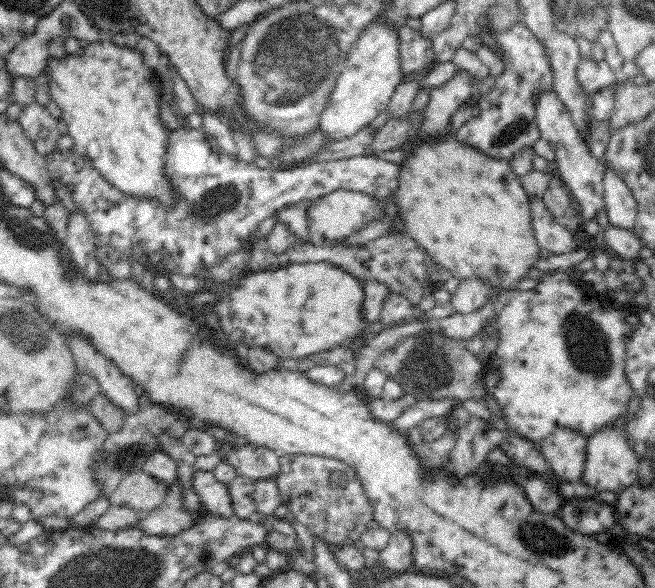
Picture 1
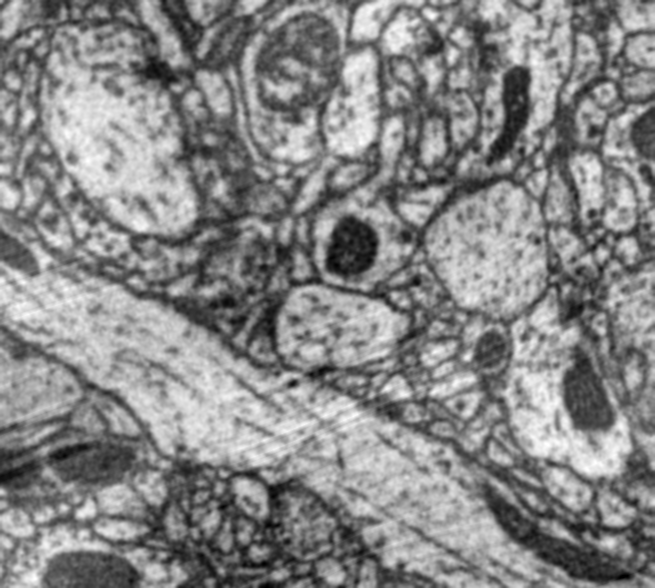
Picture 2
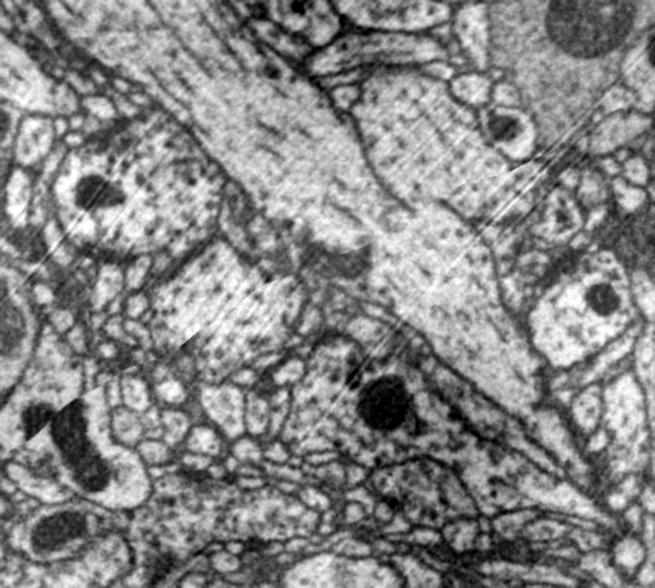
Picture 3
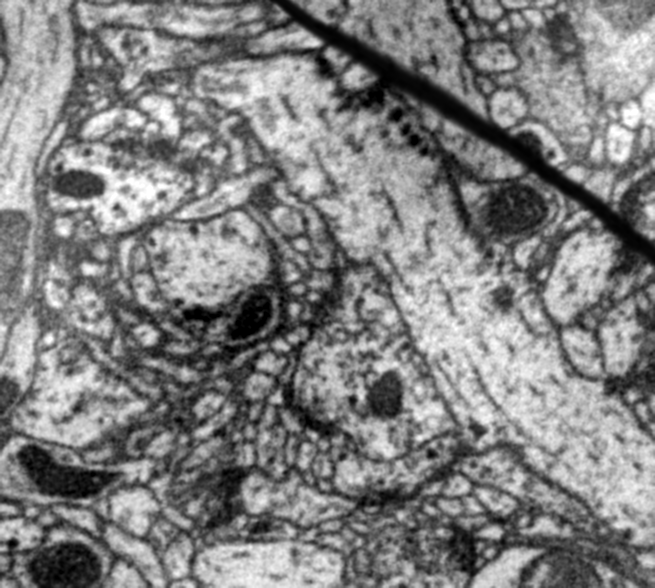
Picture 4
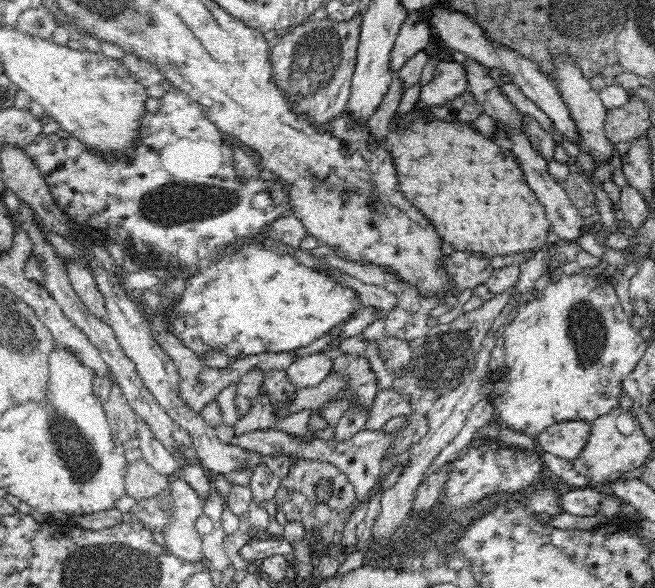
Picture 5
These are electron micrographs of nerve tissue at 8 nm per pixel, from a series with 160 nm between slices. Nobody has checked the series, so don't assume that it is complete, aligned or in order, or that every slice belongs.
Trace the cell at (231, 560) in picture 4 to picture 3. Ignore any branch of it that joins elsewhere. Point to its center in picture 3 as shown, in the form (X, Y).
(335, 587)

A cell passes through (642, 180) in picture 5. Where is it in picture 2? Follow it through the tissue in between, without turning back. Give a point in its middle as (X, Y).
(621, 206)

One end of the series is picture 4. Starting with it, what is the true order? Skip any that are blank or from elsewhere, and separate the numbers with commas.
4, 3, 5, 1, 2

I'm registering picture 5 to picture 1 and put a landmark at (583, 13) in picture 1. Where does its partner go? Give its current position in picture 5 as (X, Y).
(587, 19)

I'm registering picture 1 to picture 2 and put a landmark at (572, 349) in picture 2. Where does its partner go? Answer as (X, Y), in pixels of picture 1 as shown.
(585, 334)

